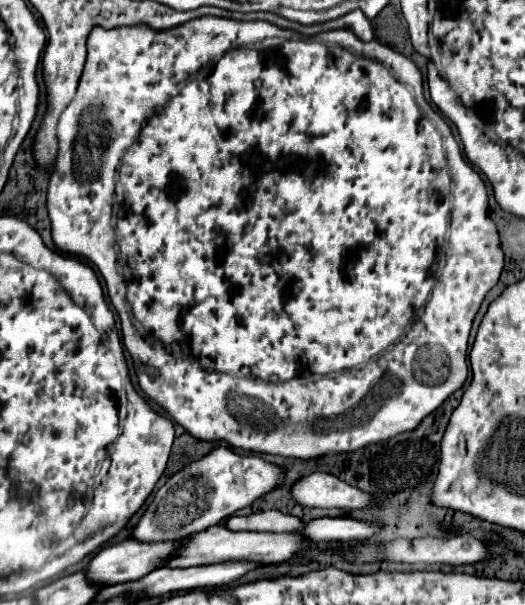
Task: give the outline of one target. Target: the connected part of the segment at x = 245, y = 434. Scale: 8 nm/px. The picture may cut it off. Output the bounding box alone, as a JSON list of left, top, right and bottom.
[47,16,503,458]

